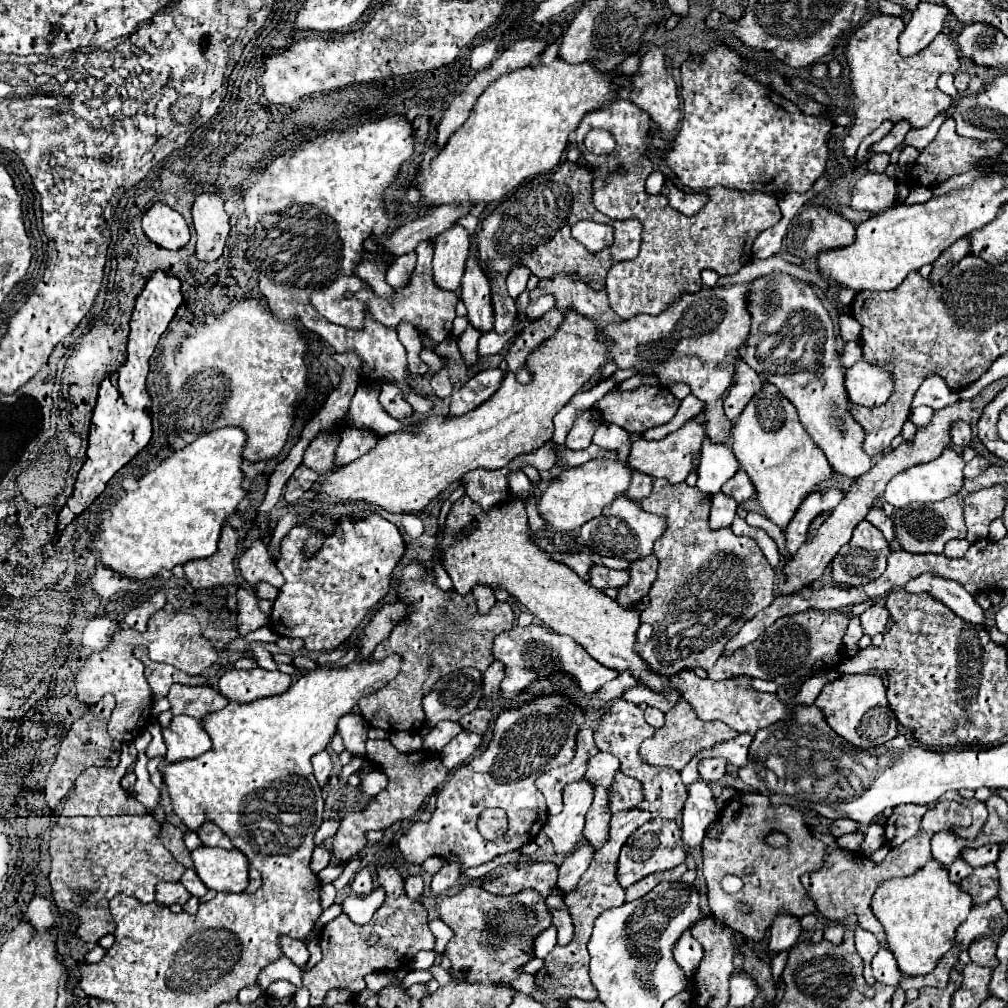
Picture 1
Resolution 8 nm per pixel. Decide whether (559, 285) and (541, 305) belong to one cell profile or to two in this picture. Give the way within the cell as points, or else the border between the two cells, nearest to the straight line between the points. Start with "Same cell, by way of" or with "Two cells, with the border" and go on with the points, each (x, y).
Two cells, with the border (531, 300), (535, 300), (536, 298), (539, 298), (540, 296), (546, 294), (551, 294), (551, 297), (555, 298), (555, 309)

